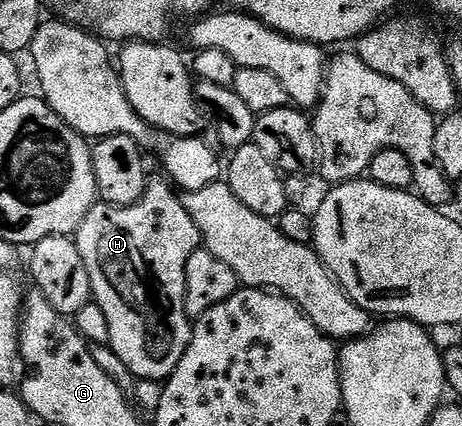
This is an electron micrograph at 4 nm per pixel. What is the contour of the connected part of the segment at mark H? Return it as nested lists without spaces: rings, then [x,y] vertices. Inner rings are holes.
[[[150,181],[144,196],[130,206],[98,204],[91,207],[75,232],[79,256],[83,256],[87,276],[91,276],[92,301],[103,308],[103,316],[107,316],[111,328],[107,344],[137,379],[146,378],[152,382],[161,382],[173,374],[189,347],[193,326],[185,311],[185,273],[191,252],[203,246],[199,228],[195,220],[191,220],[182,195],[165,182]]]

